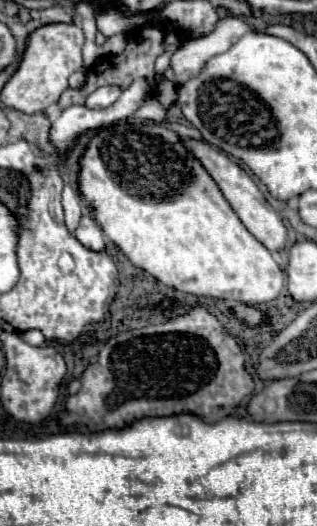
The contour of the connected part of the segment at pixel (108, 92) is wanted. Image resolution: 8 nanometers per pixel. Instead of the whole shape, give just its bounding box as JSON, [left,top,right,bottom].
[86,87,122,109]

